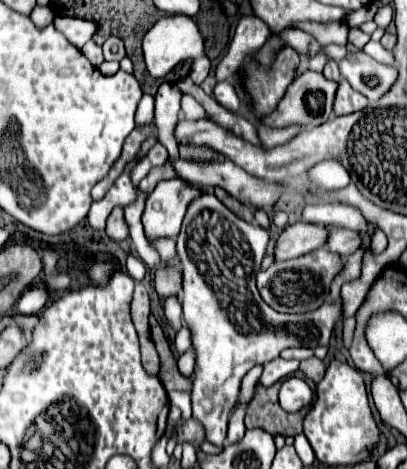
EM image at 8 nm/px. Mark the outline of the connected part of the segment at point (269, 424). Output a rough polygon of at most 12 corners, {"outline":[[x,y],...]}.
{"outline":[[255,385],[245,427],[295,437],[303,433],[301,413],[285,413],[277,391]]}

